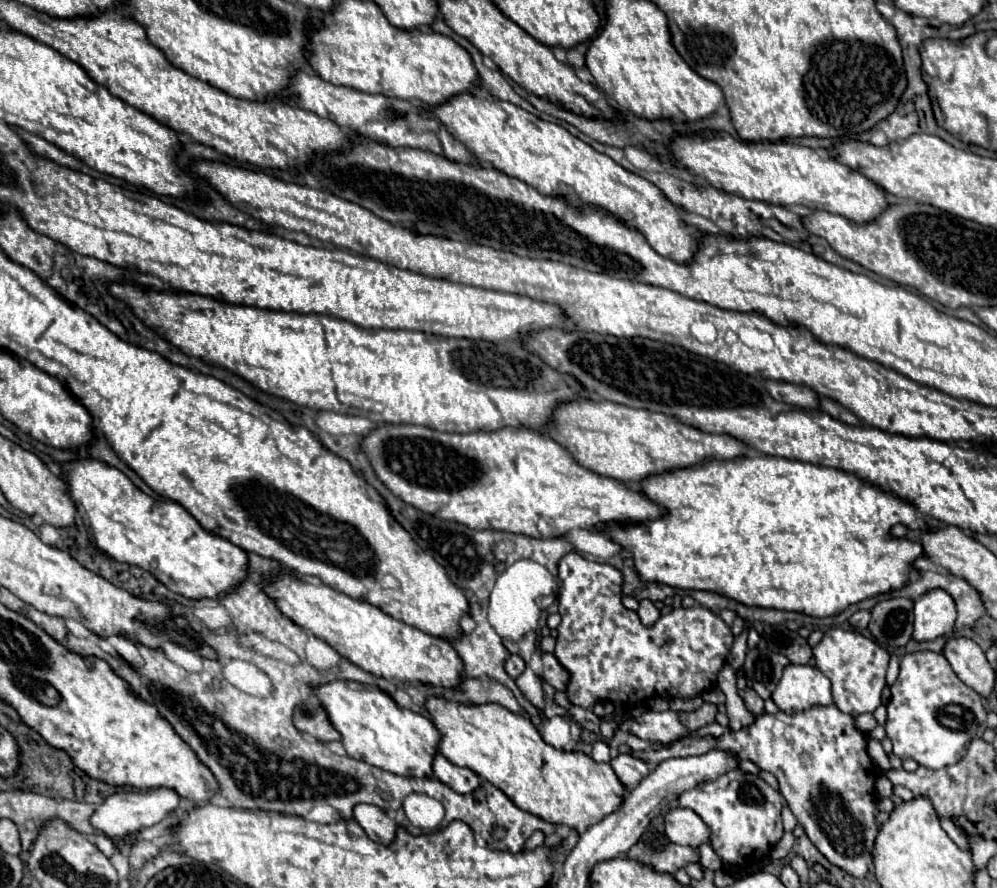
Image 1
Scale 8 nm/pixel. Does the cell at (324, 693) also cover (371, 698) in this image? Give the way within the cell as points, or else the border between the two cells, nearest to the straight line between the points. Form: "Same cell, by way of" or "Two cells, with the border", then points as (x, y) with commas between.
Same cell, by way of (342, 692)

